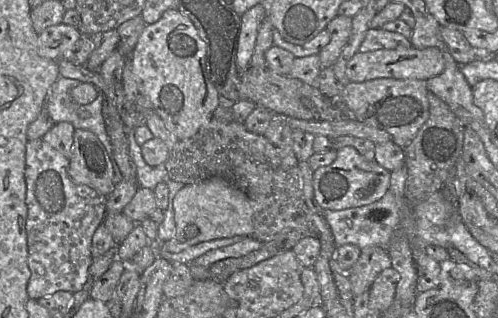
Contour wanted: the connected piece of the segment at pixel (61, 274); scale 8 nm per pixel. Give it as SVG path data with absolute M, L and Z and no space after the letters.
M42 138L28 140L26 145L26 204L28 265L30 279L27 294L30 299L39 299L58 291L76 293L88 279L89 267L93 262L91 242L94 232L106 217L107 197L86 185L75 184L69 176L70 158L54 149Z

